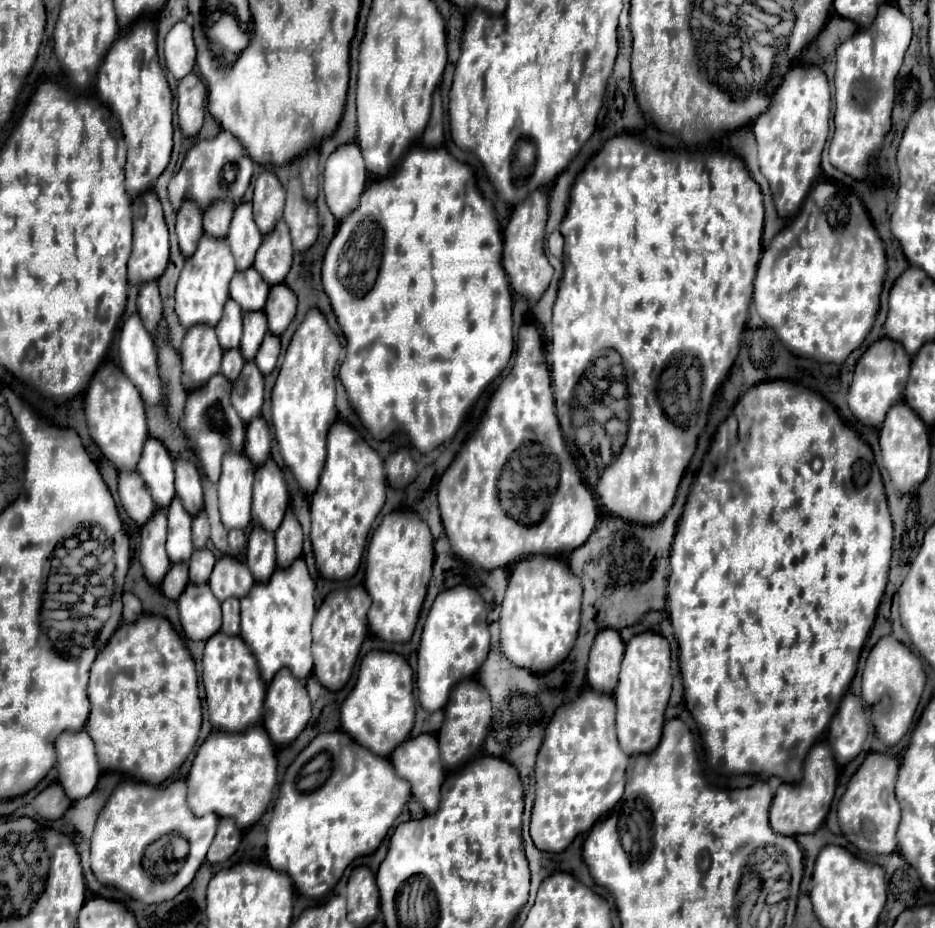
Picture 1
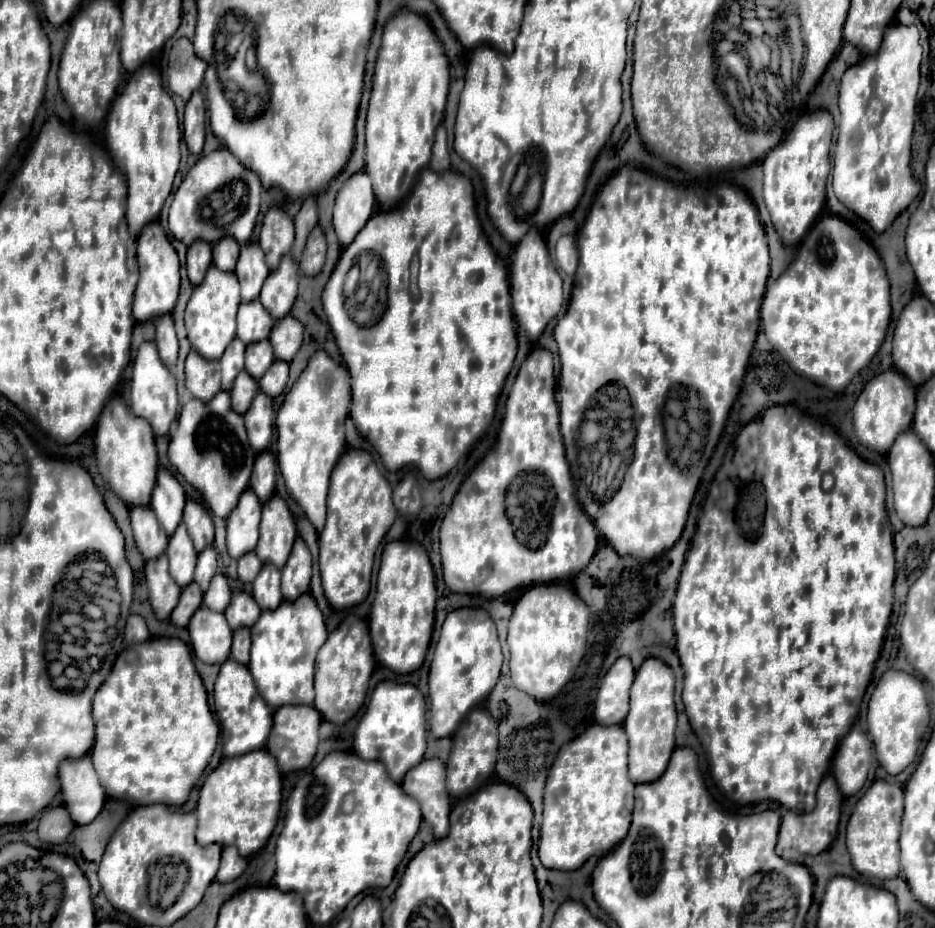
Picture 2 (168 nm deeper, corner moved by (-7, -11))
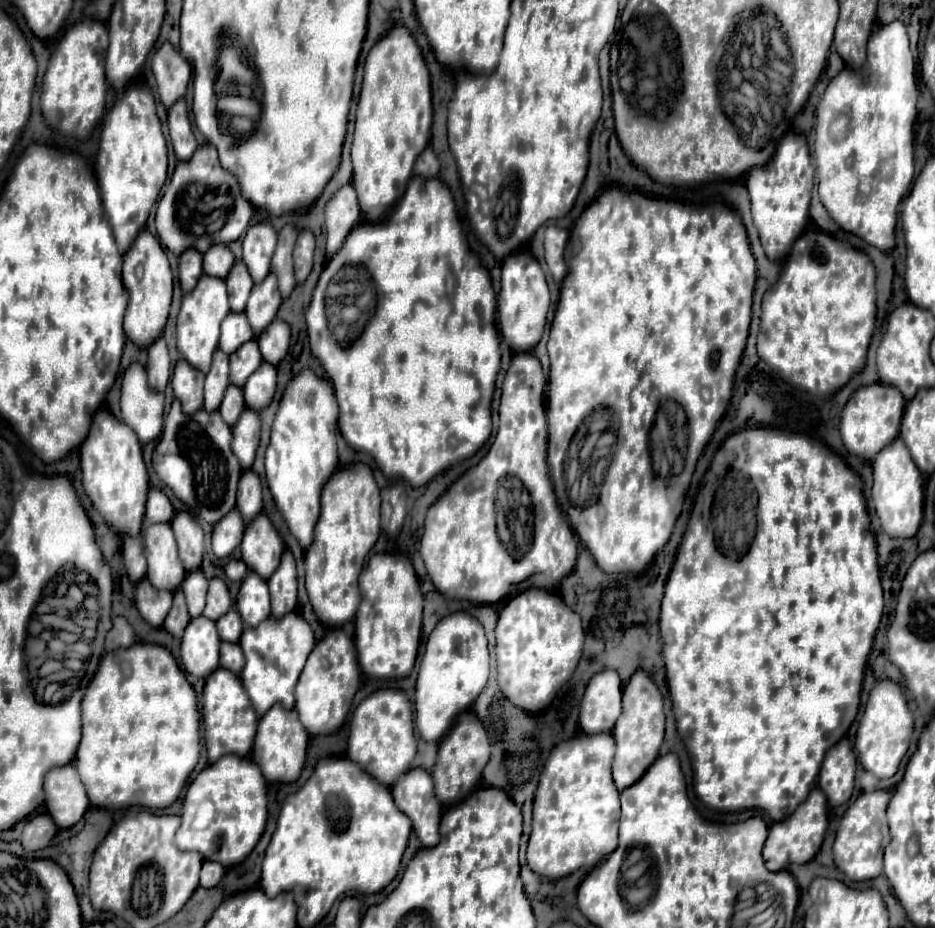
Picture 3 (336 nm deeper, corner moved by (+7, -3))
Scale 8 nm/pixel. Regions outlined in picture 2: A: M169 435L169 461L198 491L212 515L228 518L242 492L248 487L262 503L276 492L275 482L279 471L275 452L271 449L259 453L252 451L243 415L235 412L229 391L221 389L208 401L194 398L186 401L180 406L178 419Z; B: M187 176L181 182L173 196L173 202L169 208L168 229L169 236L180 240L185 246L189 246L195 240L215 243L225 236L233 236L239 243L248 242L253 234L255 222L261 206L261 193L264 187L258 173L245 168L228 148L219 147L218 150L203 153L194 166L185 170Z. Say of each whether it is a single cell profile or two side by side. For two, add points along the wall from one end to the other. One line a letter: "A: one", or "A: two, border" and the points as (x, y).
A: two, border (257, 453), (249, 476), (250, 486)
B: one

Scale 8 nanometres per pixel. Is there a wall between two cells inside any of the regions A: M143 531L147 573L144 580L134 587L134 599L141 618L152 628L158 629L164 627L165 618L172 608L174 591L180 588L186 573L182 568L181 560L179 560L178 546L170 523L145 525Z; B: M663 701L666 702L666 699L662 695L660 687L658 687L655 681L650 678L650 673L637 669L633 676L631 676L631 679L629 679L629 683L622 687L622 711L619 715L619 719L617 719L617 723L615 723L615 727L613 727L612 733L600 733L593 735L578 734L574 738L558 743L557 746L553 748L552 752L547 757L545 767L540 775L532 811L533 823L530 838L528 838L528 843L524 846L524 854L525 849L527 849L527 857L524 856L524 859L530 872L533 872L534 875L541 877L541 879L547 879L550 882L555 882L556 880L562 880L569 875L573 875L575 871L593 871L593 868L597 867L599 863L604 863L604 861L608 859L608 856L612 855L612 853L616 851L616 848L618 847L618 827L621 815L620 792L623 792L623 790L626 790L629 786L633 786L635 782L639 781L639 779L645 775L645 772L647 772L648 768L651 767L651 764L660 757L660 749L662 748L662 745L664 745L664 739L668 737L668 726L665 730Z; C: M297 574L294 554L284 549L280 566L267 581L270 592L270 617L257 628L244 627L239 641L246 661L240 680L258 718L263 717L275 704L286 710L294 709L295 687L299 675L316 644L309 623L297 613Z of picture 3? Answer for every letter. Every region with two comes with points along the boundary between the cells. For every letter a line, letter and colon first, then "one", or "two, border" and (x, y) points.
A: two, border (146, 576), (146, 579), (156, 589), (168, 589), (173, 592)
B: two, border (612, 733), (615, 750), (611, 763), (611, 777), (614, 786), (619, 792)
C: two, border (296, 612), (293, 611), (282, 618), (270, 617)

